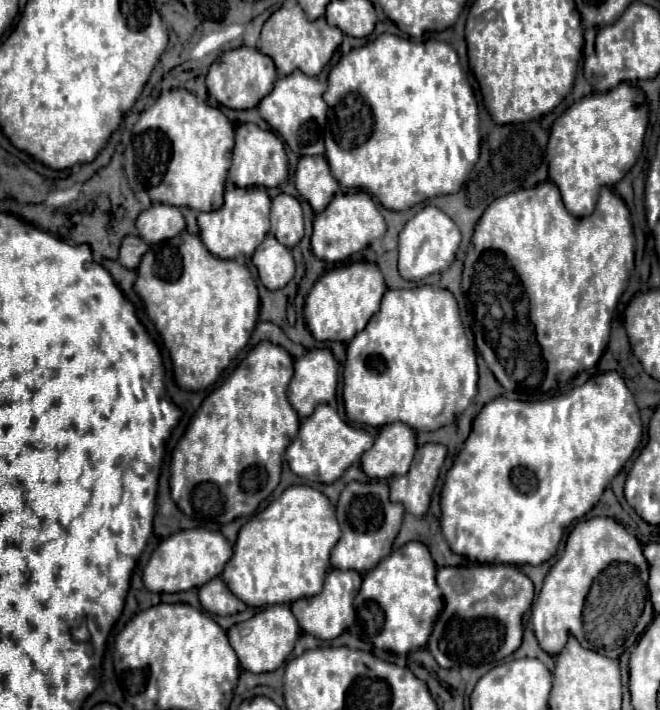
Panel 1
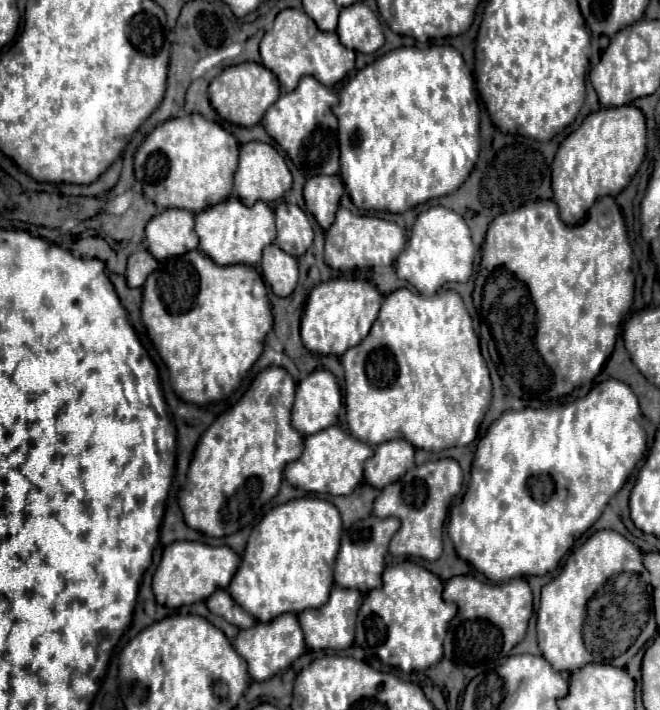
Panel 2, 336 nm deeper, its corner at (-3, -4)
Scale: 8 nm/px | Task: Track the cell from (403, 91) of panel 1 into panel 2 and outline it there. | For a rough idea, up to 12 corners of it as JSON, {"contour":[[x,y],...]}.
{"contour":[[400,47],[340,91],[360,209],[454,193],[480,151],[454,47]]}

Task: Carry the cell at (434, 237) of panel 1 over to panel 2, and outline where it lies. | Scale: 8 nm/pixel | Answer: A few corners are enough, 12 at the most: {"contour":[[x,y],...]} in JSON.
{"contour":[[436,205],[414,221],[396,259],[422,295],[470,279],[466,221]]}

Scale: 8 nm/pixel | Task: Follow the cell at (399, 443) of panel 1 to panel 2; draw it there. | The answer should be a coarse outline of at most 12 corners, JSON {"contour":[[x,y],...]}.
{"contour":[[406,439],[380,443],[364,463],[364,479],[376,489],[414,467]]}

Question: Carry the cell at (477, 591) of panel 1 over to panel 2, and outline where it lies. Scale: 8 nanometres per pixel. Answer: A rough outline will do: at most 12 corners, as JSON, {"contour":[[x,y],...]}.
{"contour":[[526,579],[444,583],[444,657],[492,671],[526,635]]}

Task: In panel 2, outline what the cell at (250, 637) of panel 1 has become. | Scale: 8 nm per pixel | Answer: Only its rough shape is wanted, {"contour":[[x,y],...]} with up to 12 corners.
{"contour":[[294,613],[256,623],[234,639],[254,681],[306,651]]}

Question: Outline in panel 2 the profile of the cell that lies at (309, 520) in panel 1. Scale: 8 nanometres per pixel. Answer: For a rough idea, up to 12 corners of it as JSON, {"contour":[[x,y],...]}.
{"contour":[[276,505],[228,591],[260,623],[322,607],[338,509]]}

